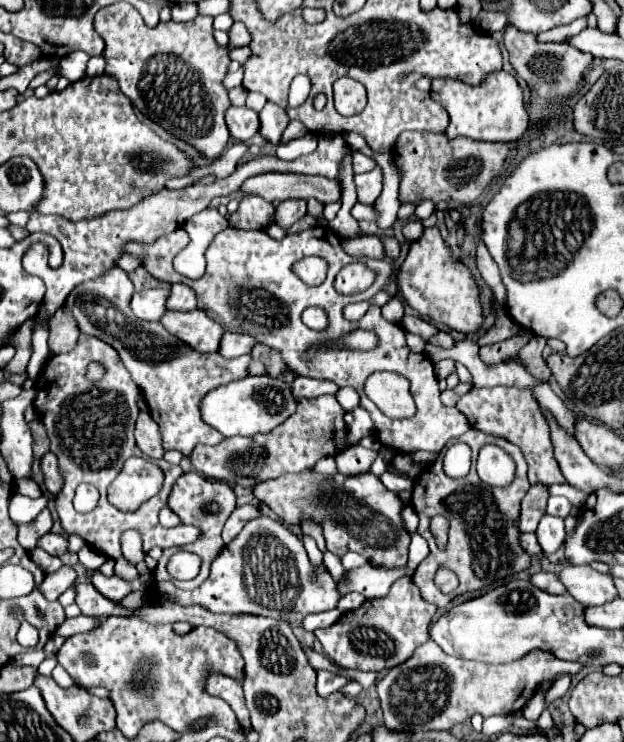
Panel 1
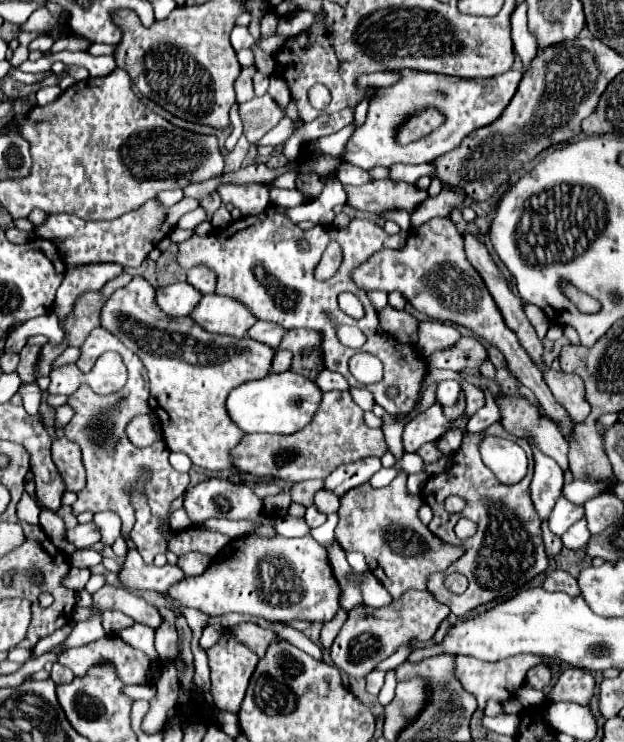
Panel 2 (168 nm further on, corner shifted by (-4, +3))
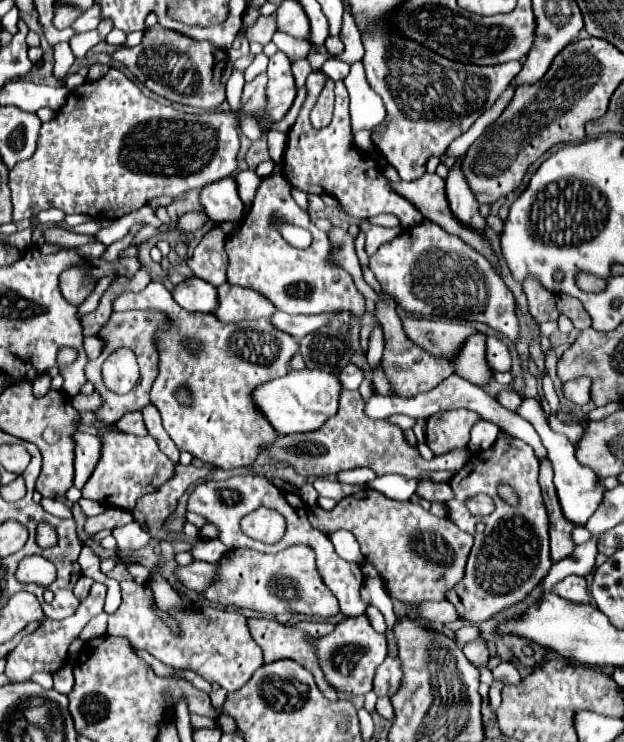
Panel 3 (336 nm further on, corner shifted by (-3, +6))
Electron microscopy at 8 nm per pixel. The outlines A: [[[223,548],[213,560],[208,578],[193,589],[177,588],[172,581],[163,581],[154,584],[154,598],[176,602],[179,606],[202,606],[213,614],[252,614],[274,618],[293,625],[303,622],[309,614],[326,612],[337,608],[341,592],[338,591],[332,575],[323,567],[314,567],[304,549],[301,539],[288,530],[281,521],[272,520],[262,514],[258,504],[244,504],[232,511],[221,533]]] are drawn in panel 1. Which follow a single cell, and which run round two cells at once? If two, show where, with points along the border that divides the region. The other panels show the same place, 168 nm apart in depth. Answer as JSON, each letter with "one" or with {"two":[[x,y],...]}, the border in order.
{"A":{"two":[[262,516],[252,518],[234,537],[223,545]]}}

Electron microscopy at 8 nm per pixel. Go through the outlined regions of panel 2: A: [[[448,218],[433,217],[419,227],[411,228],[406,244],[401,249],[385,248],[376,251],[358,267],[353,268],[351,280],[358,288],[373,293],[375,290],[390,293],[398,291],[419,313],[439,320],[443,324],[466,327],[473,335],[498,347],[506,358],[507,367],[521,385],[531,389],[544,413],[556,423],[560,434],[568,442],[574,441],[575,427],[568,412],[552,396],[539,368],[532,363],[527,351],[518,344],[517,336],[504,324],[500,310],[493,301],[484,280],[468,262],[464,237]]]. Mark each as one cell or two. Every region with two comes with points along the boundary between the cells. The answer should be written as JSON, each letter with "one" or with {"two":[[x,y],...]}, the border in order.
{"A":"one"}

